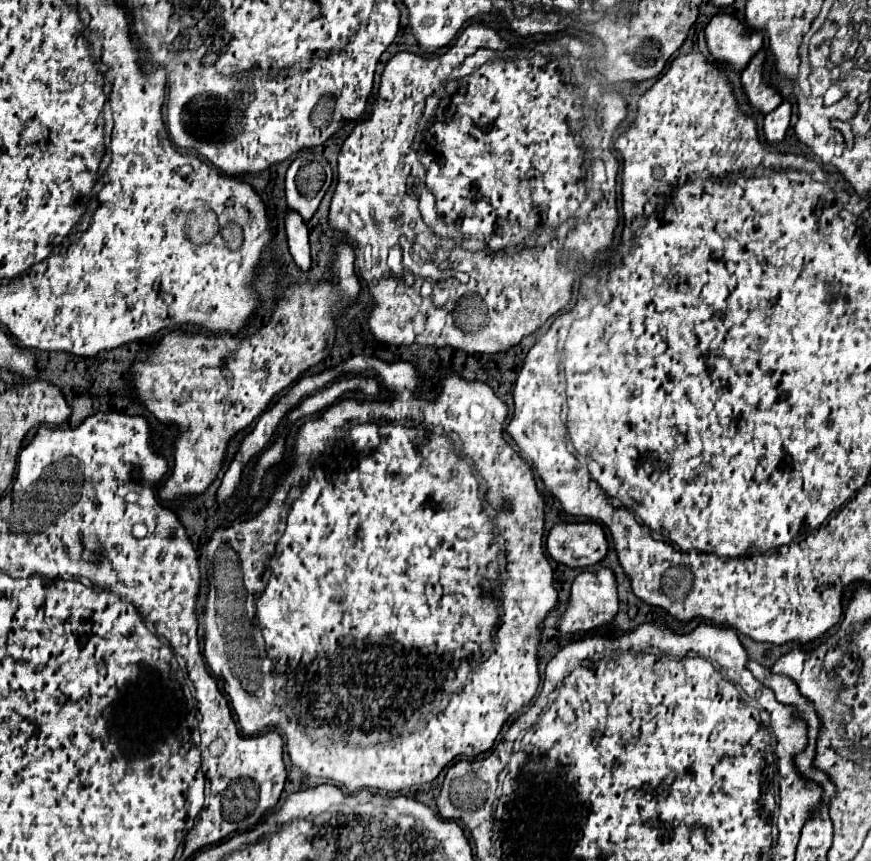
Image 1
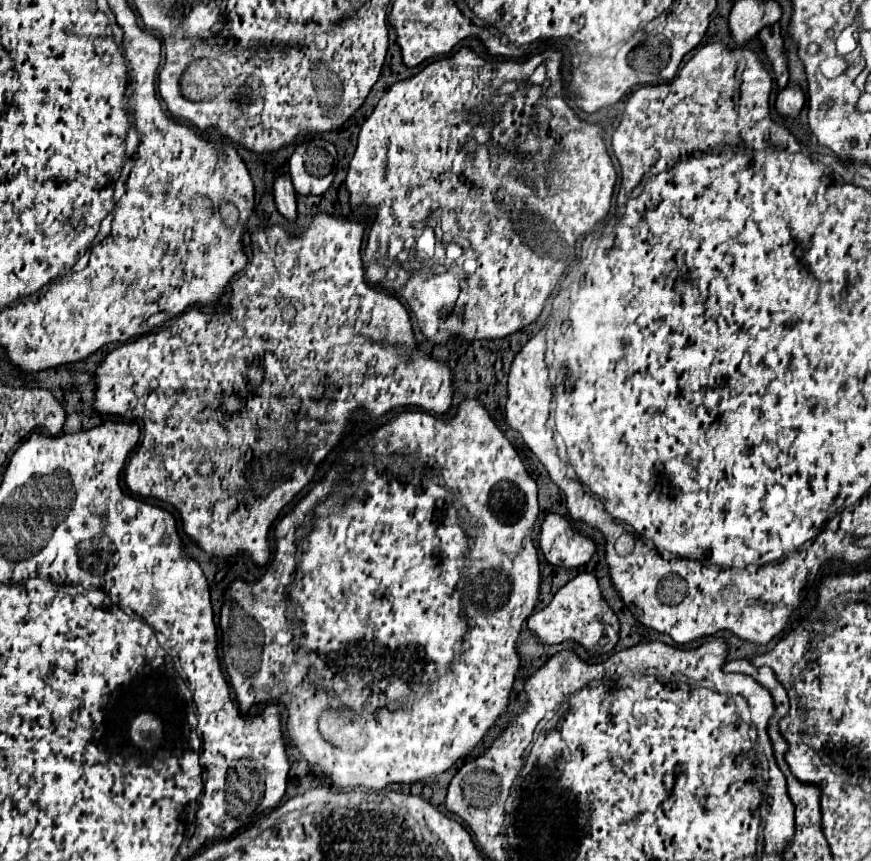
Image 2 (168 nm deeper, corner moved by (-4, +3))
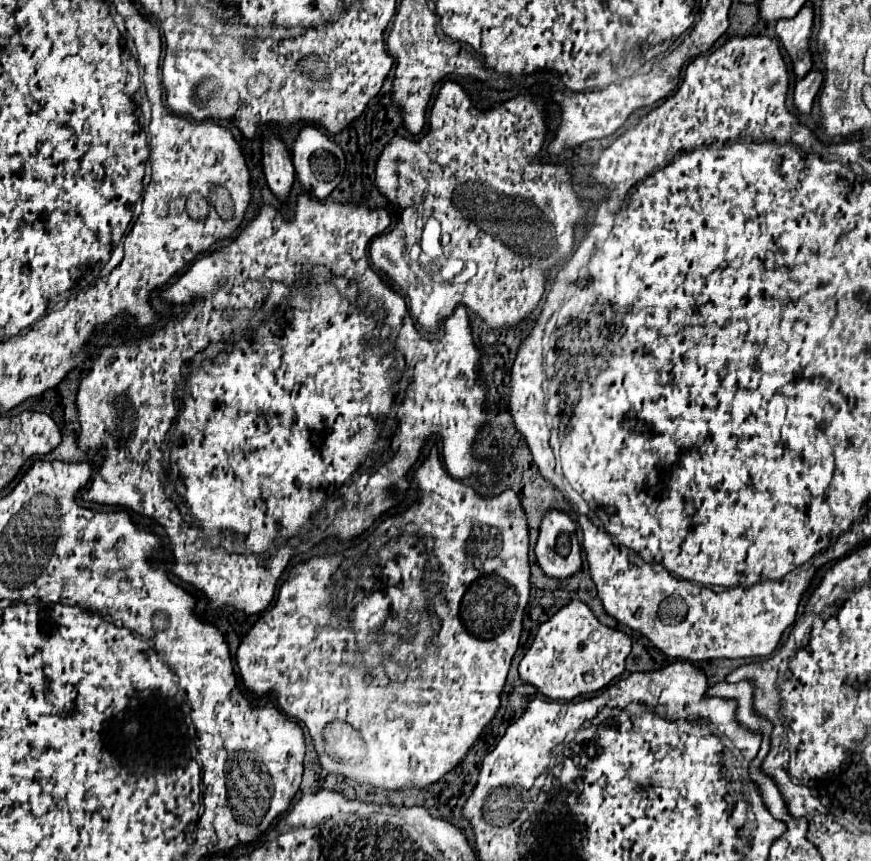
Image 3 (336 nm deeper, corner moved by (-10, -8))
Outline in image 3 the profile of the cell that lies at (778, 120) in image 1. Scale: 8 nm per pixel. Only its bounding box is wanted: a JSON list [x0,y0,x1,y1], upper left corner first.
[794,69,824,113]

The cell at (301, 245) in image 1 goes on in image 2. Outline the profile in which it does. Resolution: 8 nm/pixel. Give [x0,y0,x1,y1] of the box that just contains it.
[274,176,298,222]

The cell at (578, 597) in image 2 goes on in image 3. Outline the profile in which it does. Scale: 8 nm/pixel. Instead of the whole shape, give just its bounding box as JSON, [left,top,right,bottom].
[520,601,630,701]

